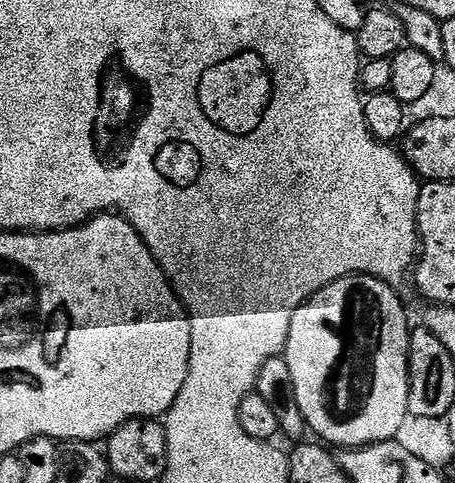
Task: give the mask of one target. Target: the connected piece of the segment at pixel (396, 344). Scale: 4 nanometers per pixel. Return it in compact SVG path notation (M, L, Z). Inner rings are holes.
M345 276L328 286L324 286L316 295L301 304L292 314L292 326L288 330L288 342L284 353L288 362L288 370L292 374L292 386L296 390L296 402L300 406L300 414L304 414L307 429L315 432L319 441L333 446L335 449L363 448L376 442L393 440L403 425L406 416L410 415L408 394L410 393L410 333L412 324L406 321L406 308L397 296L395 289L375 276Z

